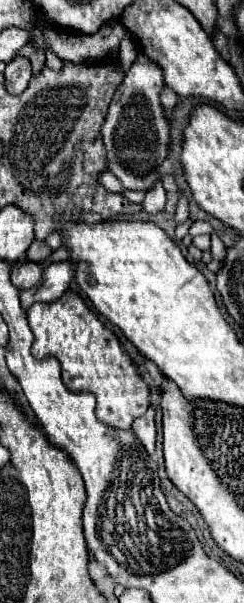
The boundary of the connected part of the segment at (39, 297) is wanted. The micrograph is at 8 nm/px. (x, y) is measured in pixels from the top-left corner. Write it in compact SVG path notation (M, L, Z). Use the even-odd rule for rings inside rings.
M59 261L59 263L51 263L41 277L41 283L35 285L35 289L27 289L21 291L21 305L23 309L29 309L33 303L51 303L57 301L67 289L69 283L73 279L75 267L73 261Z

